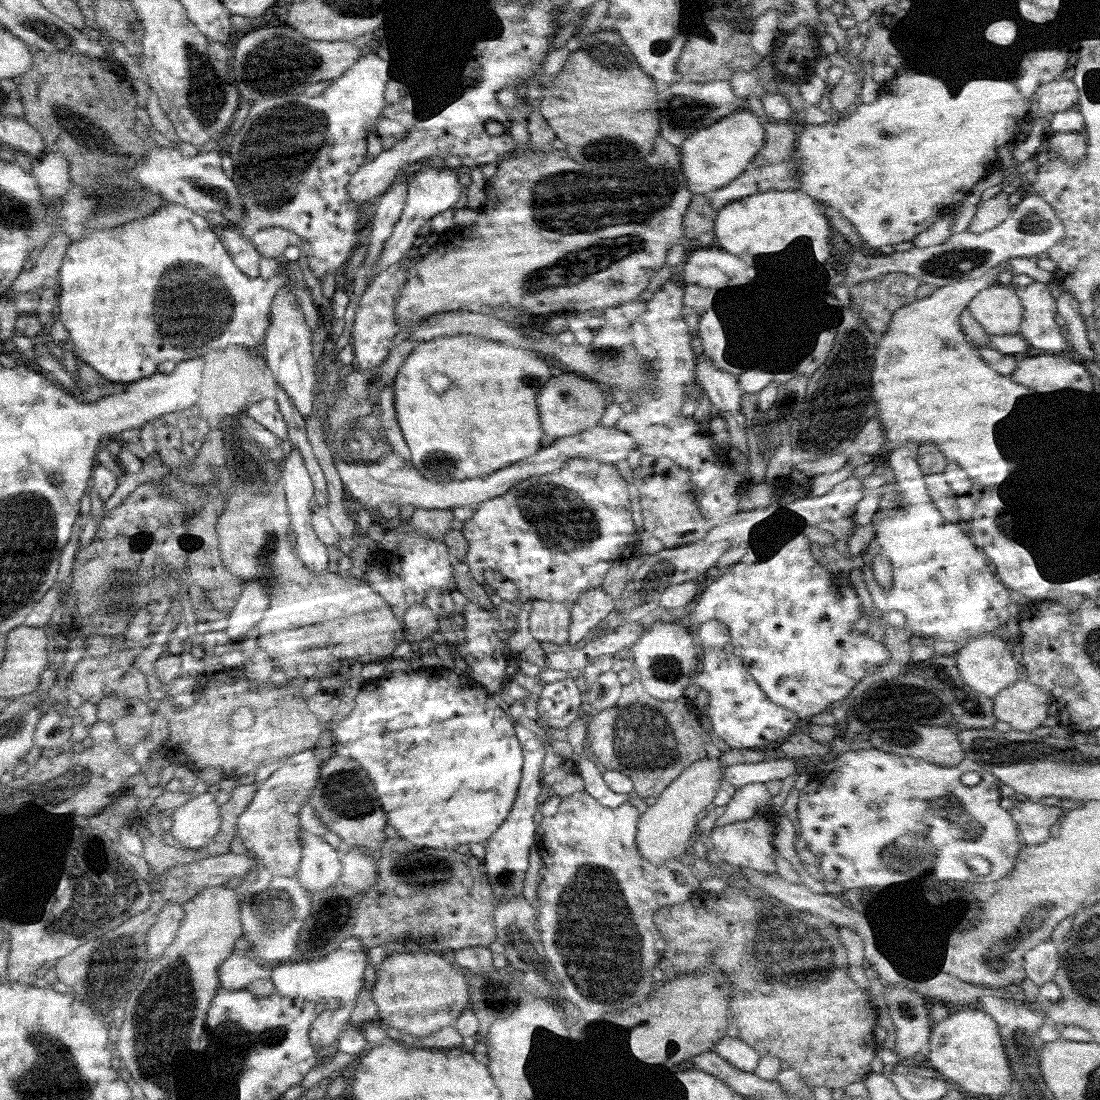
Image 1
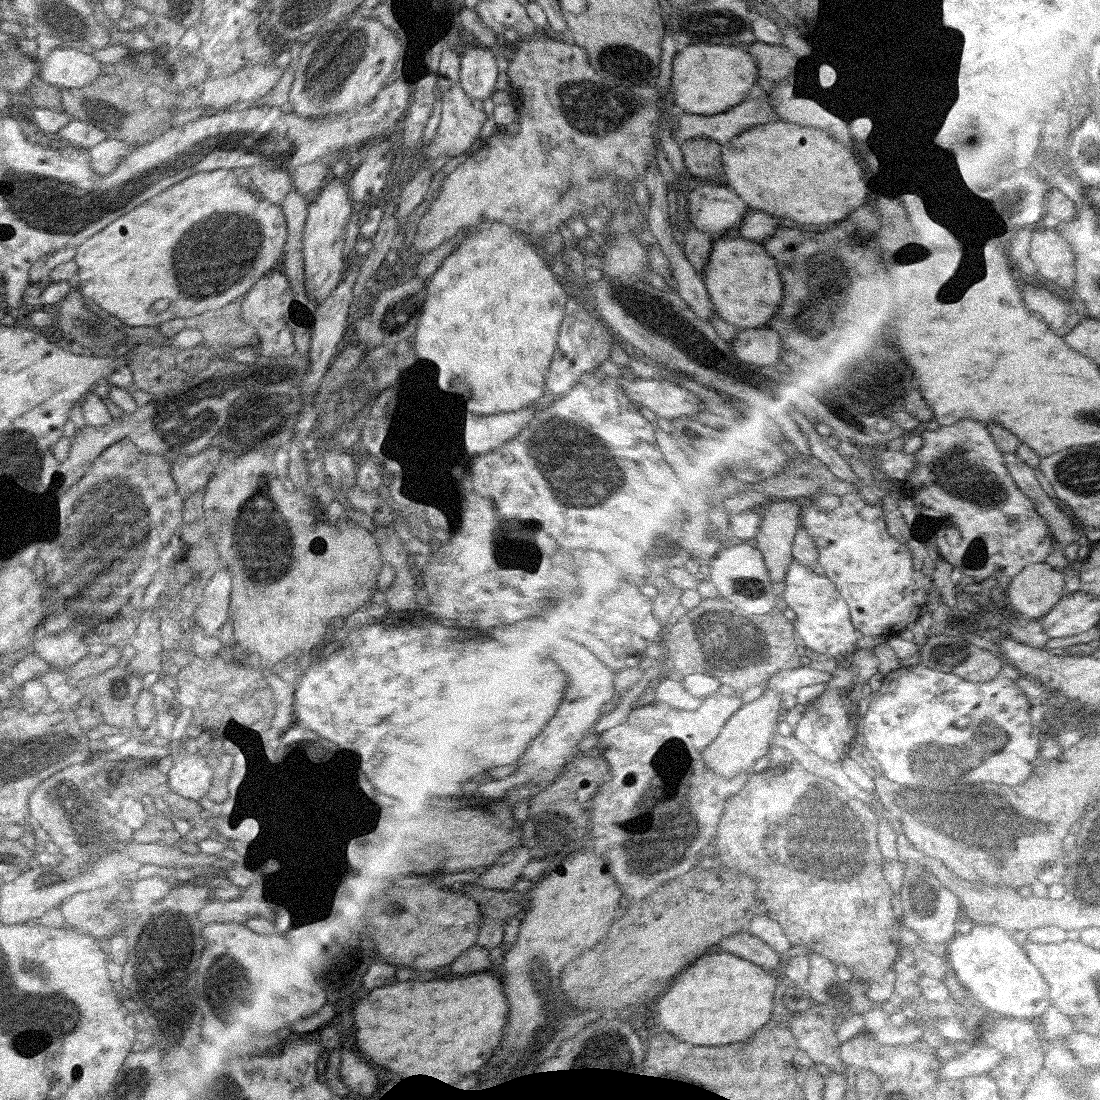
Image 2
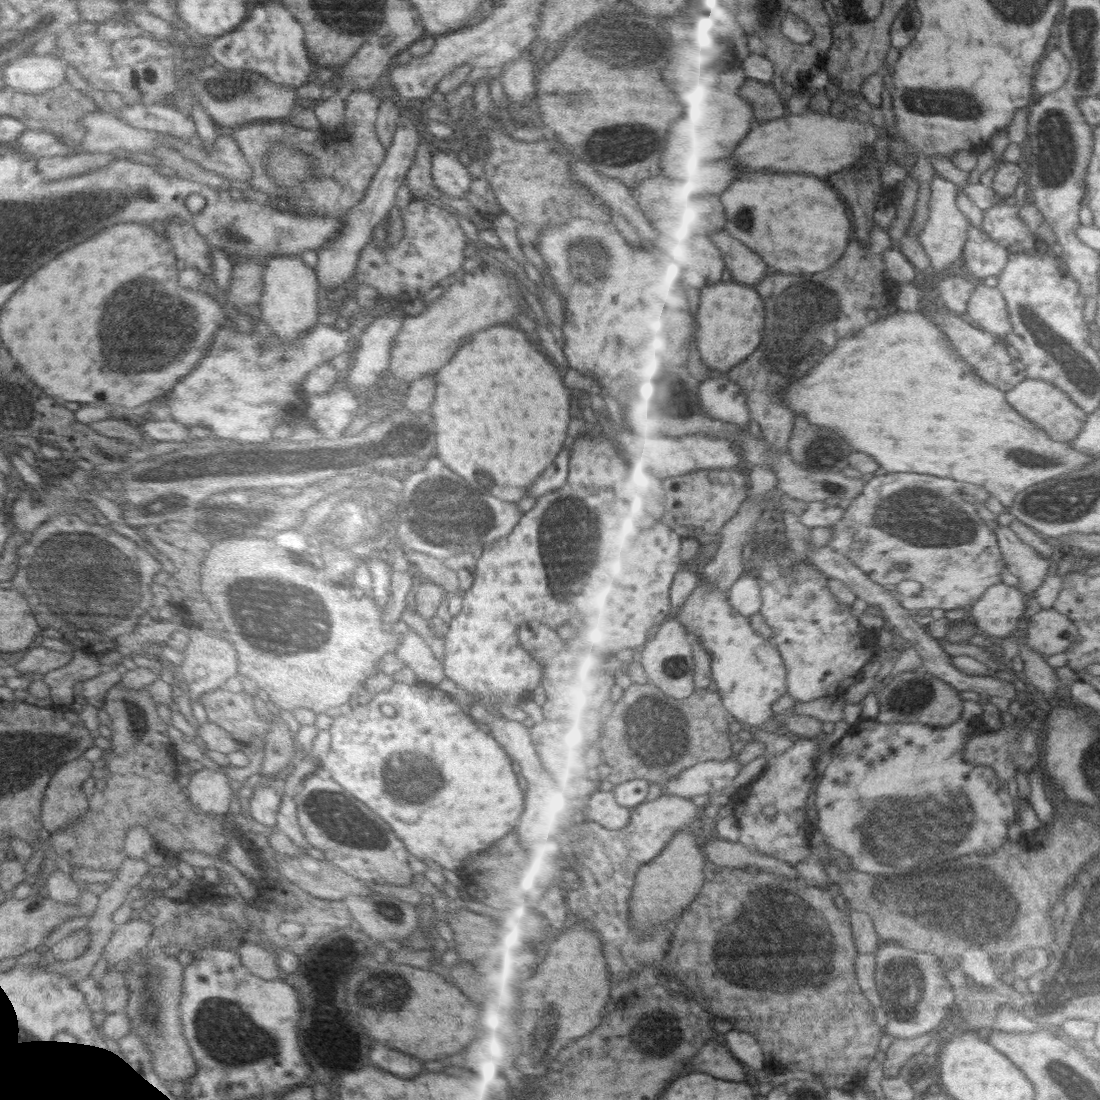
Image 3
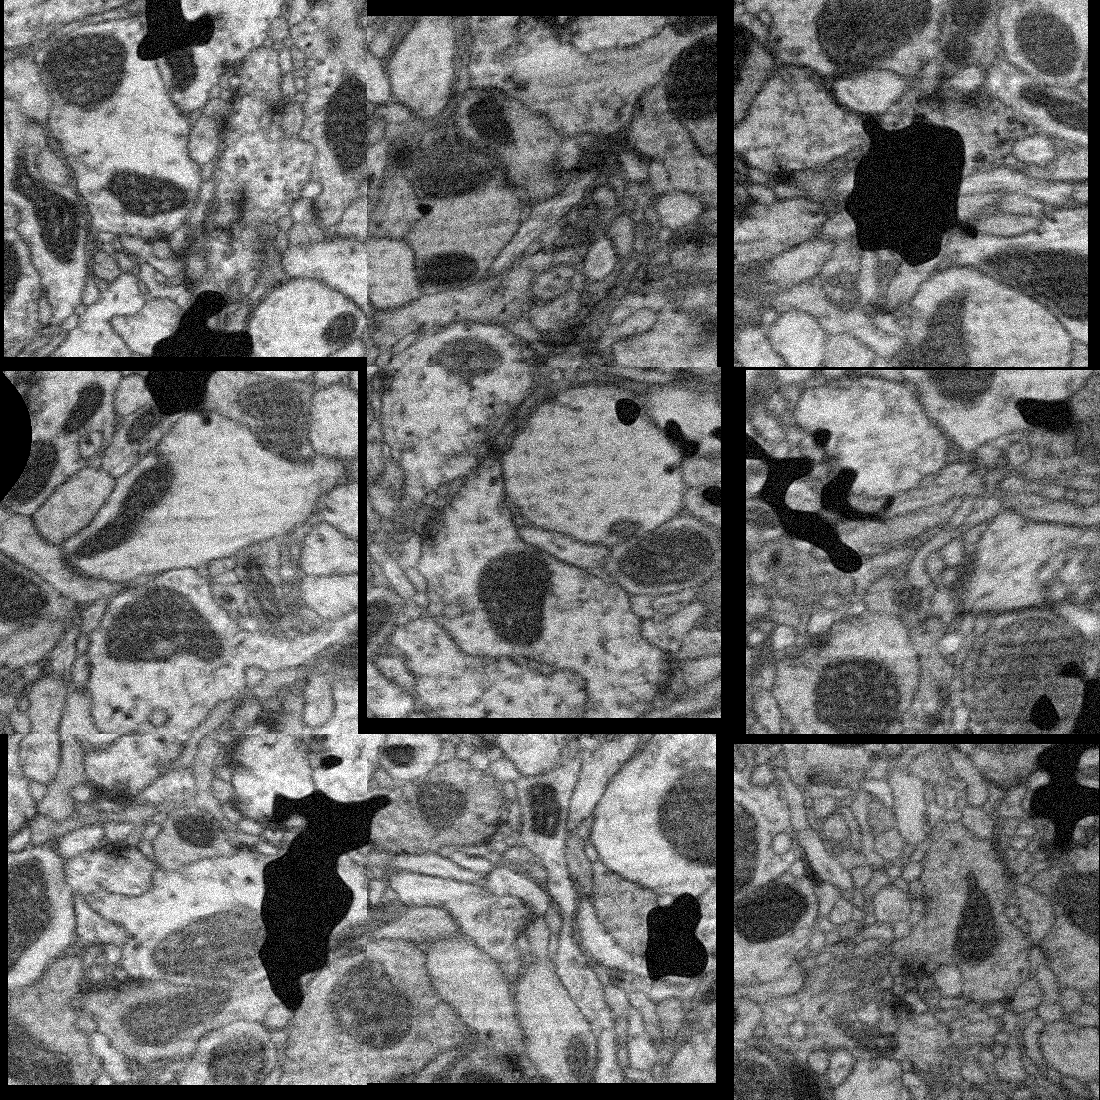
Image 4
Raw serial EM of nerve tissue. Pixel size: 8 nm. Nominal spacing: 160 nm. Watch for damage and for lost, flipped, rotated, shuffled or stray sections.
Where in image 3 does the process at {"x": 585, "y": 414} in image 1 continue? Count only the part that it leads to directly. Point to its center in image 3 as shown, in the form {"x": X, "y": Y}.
{"x": 555, "y": 476}

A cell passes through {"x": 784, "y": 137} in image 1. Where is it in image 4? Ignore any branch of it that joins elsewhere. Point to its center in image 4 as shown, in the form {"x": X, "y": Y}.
{"x": 357, "y": 221}

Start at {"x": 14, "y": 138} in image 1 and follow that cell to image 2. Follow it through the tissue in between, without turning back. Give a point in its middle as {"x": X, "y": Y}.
{"x": 81, "y": 134}

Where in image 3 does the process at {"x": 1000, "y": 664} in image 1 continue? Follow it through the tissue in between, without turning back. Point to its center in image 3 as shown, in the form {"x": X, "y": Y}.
{"x": 997, "y": 612}

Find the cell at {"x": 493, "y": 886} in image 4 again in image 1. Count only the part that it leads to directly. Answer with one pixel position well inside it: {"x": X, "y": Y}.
{"x": 594, "y": 783}

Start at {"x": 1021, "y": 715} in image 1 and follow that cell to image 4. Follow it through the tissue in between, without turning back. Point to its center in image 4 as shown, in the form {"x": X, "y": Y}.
{"x": 38, "y": 756}

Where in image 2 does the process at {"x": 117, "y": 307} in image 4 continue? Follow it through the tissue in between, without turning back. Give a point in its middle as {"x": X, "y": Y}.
{"x": 1099, "y": 278}

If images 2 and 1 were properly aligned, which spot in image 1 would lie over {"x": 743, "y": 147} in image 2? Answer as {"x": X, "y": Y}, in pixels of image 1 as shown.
{"x": 737, "y": 219}

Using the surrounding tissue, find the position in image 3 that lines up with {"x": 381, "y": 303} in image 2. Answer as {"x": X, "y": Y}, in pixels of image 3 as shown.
{"x": 394, "y": 409}

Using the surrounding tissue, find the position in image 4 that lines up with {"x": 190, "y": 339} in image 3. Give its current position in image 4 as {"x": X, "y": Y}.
{"x": 920, "y": 385}

